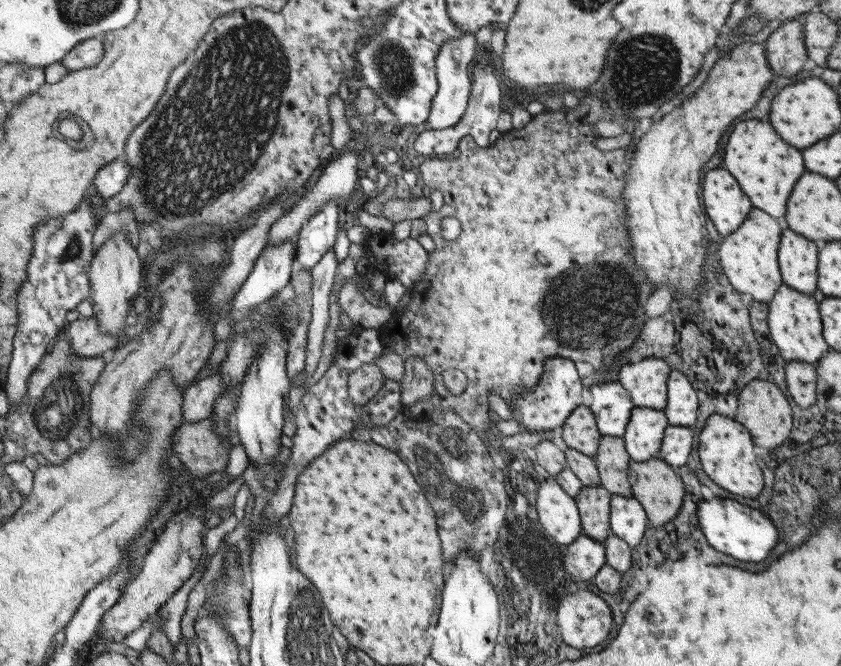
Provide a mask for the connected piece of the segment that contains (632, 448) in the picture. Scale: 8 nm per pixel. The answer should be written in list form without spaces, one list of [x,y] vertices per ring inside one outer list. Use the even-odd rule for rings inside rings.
[[[634,407],[623,440],[630,460],[644,462],[658,457],[669,423],[663,411]]]

